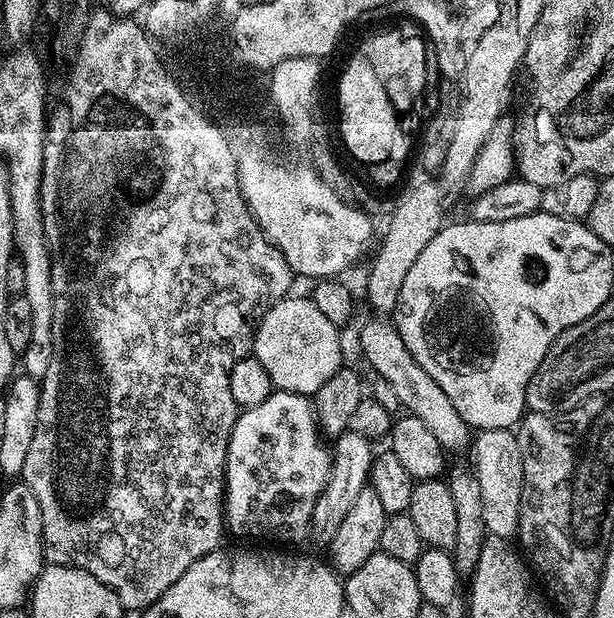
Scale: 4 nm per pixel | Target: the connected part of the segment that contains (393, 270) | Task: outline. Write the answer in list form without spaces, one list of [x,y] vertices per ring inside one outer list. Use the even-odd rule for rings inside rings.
[[[411,164],[400,207],[388,217],[388,227],[382,239],[382,246],[374,257],[366,281],[368,303],[377,314],[390,315],[390,312],[393,314],[397,310],[406,274],[418,259],[418,254],[422,253],[429,241],[433,239],[432,231],[428,229],[434,229],[437,223],[430,223],[432,227],[424,227],[426,223],[422,221],[440,217],[440,201],[444,195],[452,195],[450,191],[464,191],[467,188],[467,182],[462,179],[460,183],[456,183],[456,187],[436,187],[436,183],[444,183],[444,177],[440,181],[432,181],[430,185],[424,185],[424,169],[420,165]]]

